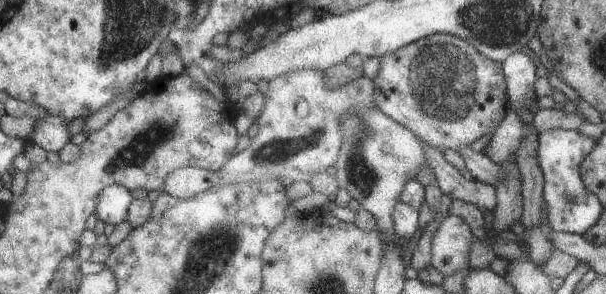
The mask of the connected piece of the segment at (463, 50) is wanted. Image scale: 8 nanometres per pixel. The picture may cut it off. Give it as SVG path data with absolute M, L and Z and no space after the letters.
M433 34L421 38L418 41L411 42L407 46L401 46L401 48L389 52L389 54L383 54L381 56L378 74L373 79L373 100L375 100L376 108L379 108L383 114L386 114L401 126L411 130L418 139L427 142L429 146L434 146L442 151L452 149L453 152L457 153L459 153L459 150L461 150L463 146L469 146L476 140L479 140L479 138L493 133L507 114L507 106L505 104L506 82L503 76L502 63L495 62L495 60L491 60L490 58L485 58L483 54L479 54L479 51L471 43L467 42L467 40L463 40L463 38L451 34Z

